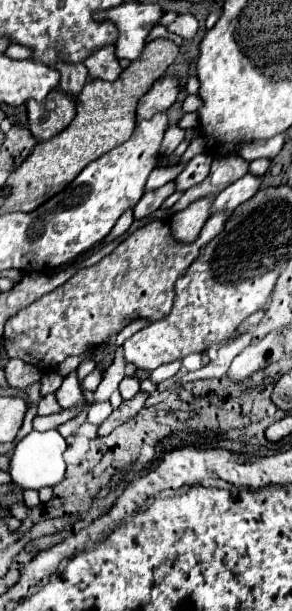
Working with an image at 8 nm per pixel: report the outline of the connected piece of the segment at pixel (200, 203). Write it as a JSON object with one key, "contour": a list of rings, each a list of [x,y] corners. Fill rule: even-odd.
{"contour":[[[208,195],[208,197],[200,197],[196,199],[194,203],[190,203],[186,209],[178,211],[172,219],[170,219],[170,225],[172,225],[172,233],[178,241],[182,243],[188,243],[188,241],[194,241],[194,237],[200,233],[202,225],[206,223],[206,219],[210,217],[210,205],[214,201],[214,195]]]}

